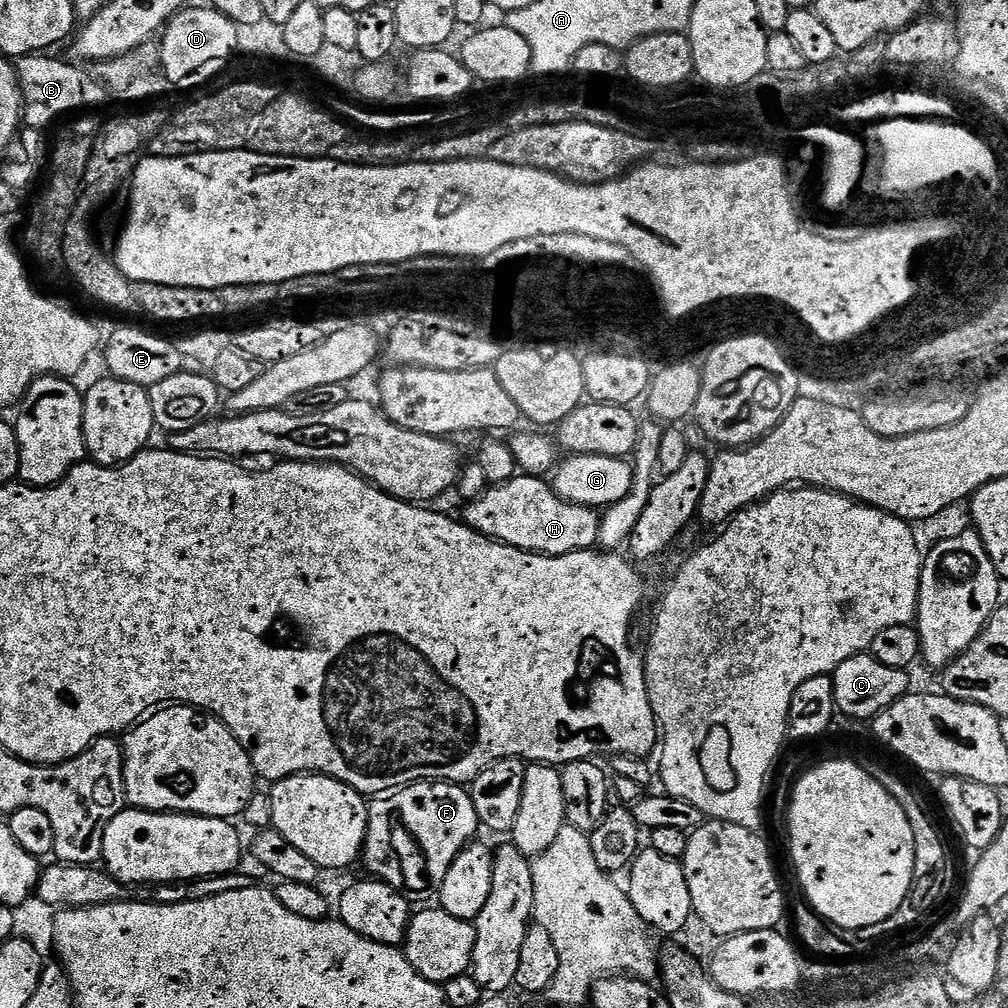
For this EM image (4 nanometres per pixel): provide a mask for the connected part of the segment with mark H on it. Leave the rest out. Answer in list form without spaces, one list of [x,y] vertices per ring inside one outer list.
[[[517,474],[504,484],[494,484],[464,508],[463,523],[469,528],[514,546],[523,552],[539,556],[561,556],[571,552],[586,552],[599,545],[601,513],[581,504],[571,504],[558,496],[547,479]]]

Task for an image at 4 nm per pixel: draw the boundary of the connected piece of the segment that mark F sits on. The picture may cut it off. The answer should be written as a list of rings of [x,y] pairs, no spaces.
[[[425,780],[419,784],[401,786],[391,794],[369,803],[368,833],[364,839],[362,864],[372,871],[369,873],[373,877],[386,884],[402,886],[409,901],[416,902],[421,896],[424,902],[428,902],[431,896],[433,899],[439,893],[454,858],[458,858],[458,854],[477,839],[476,831],[481,831],[481,828],[472,793],[467,787],[450,784],[447,780]]]

